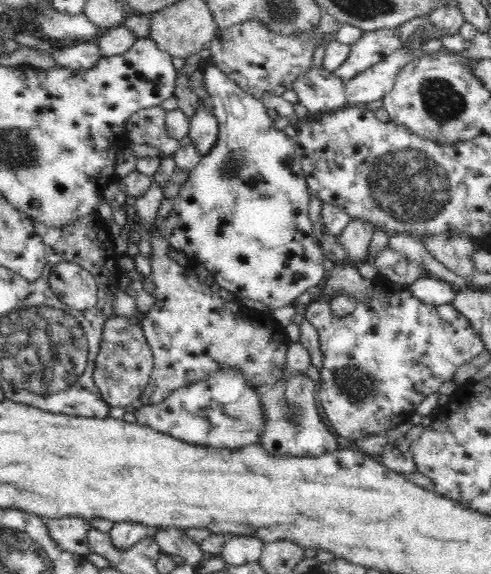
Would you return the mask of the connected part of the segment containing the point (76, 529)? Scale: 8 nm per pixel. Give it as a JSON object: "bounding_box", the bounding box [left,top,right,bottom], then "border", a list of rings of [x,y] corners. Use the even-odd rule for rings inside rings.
{"bounding_box":[44,517,90,554],"border":[[[60,517],[44,520],[48,535],[62,549],[76,554],[90,552],[88,530],[90,522],[80,517]]]}

